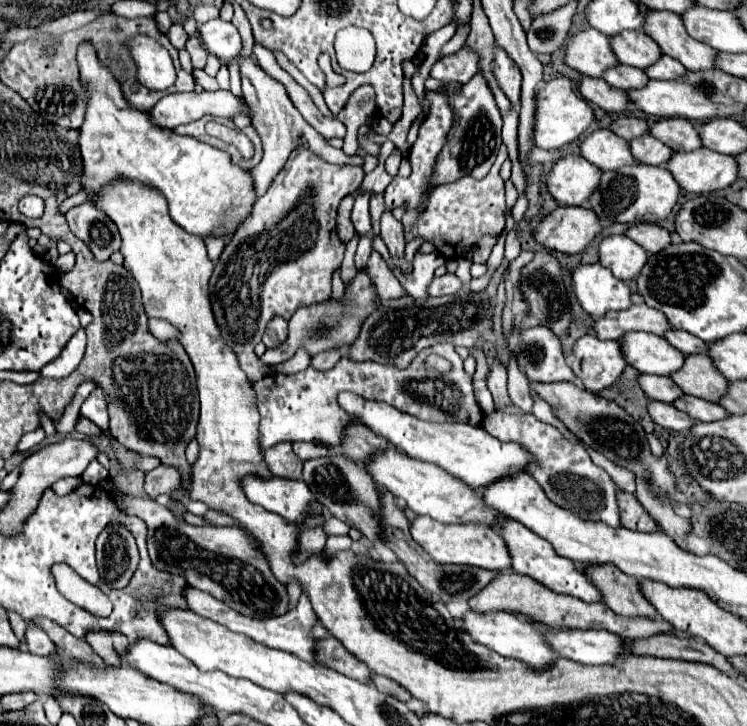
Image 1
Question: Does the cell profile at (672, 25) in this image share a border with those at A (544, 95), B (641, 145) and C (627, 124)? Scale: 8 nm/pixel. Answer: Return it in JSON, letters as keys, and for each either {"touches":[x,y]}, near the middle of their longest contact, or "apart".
{"A":"apart","B":"apart","C":"apart"}

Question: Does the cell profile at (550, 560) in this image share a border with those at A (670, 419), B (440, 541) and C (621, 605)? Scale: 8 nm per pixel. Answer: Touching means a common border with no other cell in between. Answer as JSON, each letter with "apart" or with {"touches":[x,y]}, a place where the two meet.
{"A":"apart","B":{"touches":[505,545]},"C":{"touches":[591,581]}}

